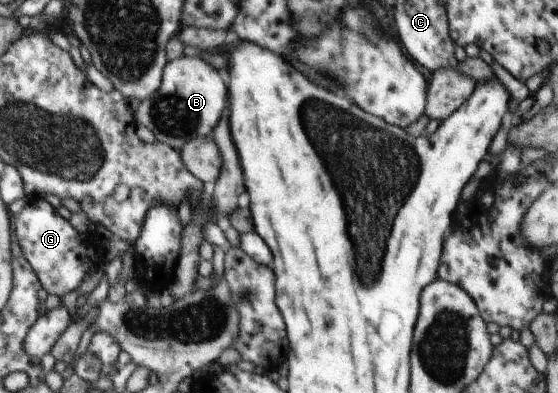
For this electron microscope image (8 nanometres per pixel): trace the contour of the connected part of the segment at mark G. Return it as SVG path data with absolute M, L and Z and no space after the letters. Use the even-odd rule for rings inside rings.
M49 201L29 203L17 219L17 239L22 255L31 263L48 294L59 297L75 291L85 281L87 273L93 267L103 264L107 242L97 234L89 231L81 233Z

